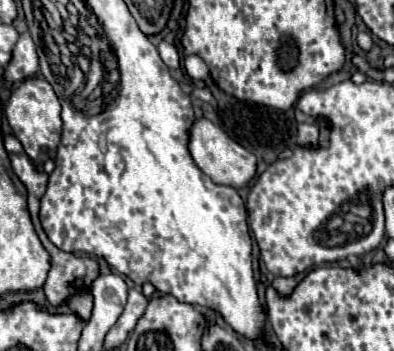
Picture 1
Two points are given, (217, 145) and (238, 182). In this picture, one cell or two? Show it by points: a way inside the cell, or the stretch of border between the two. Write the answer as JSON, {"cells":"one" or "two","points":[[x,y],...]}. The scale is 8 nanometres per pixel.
{"cells":"one","points":[[224,164]]}

